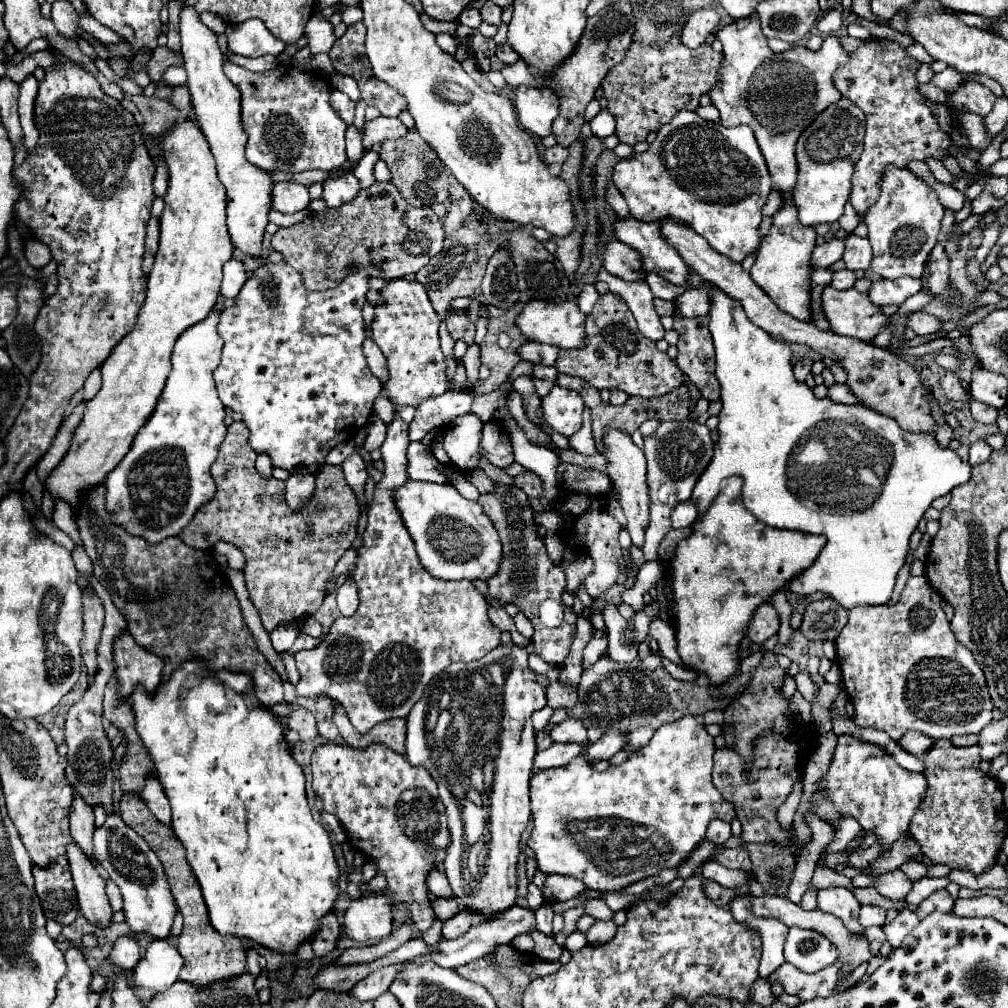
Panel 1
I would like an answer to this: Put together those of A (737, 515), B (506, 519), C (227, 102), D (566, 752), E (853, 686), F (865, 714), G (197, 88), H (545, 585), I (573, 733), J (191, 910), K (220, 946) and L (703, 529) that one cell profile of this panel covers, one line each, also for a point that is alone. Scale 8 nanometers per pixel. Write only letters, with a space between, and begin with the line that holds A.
A L
B H
C G
D
E F
I
J K

